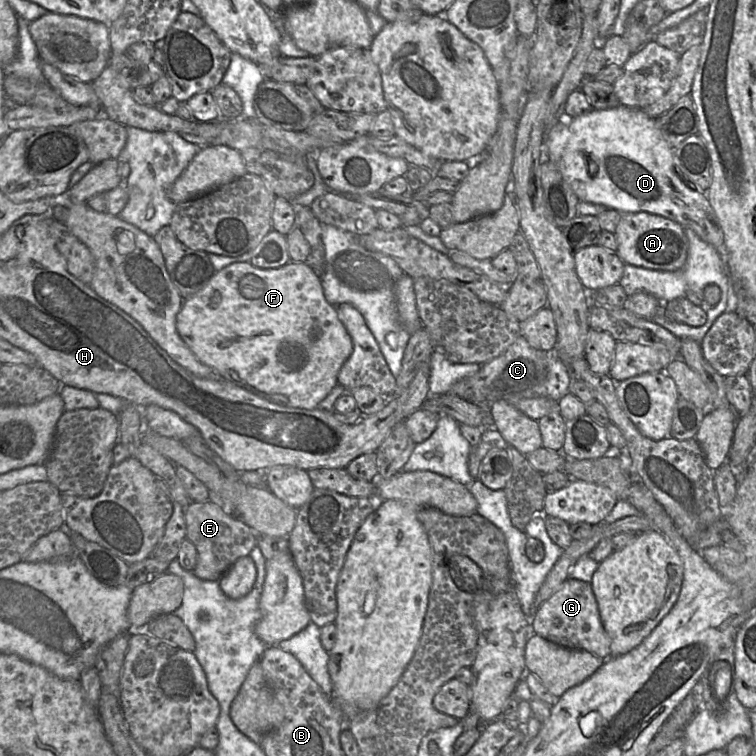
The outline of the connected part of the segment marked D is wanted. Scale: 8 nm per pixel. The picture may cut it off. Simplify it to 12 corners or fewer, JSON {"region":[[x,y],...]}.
{"region":[[623,105],[546,133],[580,201],[648,212],[729,253],[656,119]]}

